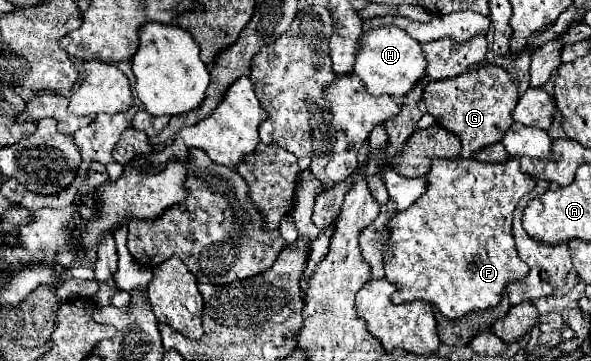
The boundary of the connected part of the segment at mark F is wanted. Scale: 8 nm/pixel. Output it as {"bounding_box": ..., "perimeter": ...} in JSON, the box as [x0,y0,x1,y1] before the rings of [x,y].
{"bounding_box":[385,158,535,320],"perimeter":[[[511,158],[501,164],[485,164],[479,160],[439,160],[433,162],[433,170],[427,174],[429,190],[409,210],[391,218],[389,250],[385,260],[385,278],[397,284],[397,292],[391,296],[395,304],[425,300],[439,308],[449,320],[459,320],[473,310],[495,308],[505,288],[511,282],[521,282],[529,274],[529,266],[521,262],[511,232],[513,210],[521,196],[535,188],[535,180],[519,170],[519,160]]]}

